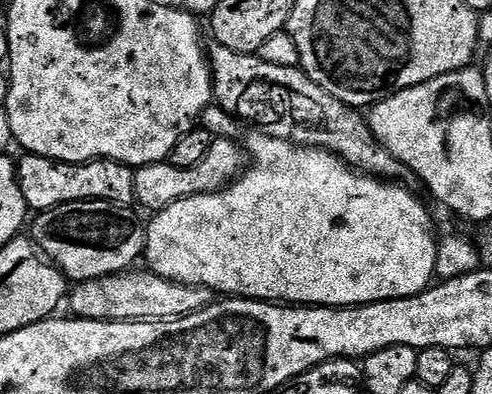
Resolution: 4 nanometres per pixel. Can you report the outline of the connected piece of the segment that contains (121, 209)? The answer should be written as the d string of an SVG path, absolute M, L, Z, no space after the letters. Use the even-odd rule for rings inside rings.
M69 202L35 213L28 234L66 279L74 284L87 282L109 274L121 274L131 269L137 258L139 261L143 257L146 226L134 212L131 207L117 206L115 202Z

